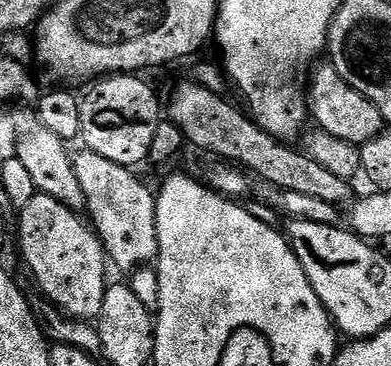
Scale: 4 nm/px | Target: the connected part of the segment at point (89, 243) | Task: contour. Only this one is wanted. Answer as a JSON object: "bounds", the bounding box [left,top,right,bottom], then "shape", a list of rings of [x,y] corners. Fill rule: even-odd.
{"bounds":[17,193,109,320],"shape":[[[36,193],[29,204],[25,204],[18,211],[19,238],[17,237],[17,250],[21,255],[21,262],[31,269],[31,274],[35,277],[35,282],[39,285],[39,290],[44,299],[52,306],[63,311],[68,318],[80,320],[98,319],[103,303],[103,297],[109,285],[107,279],[107,266],[109,270],[109,259],[103,253],[103,244],[99,240],[98,234],[86,221],[79,219],[80,215],[74,210],[70,210],[65,204],[53,200],[47,194]]]}

